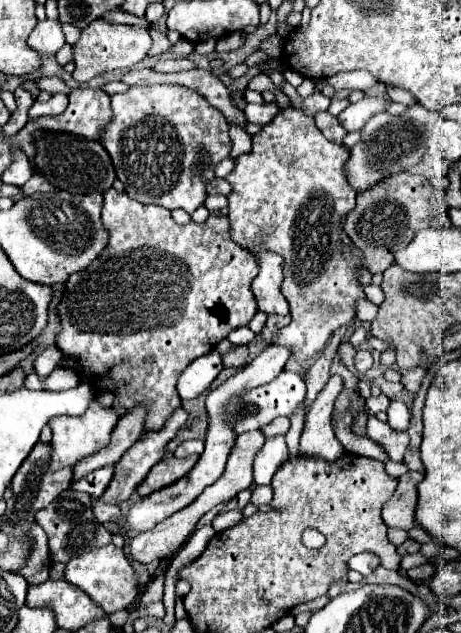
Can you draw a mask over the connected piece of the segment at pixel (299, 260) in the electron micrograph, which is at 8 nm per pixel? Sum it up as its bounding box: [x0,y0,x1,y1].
[226,107,364,363]

